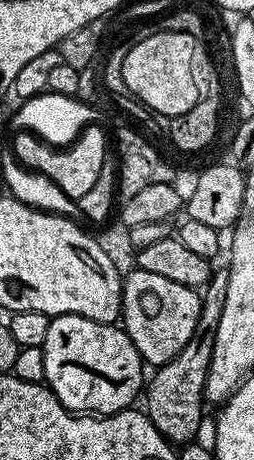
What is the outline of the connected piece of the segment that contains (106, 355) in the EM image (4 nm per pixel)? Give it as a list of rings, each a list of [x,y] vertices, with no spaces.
[[[61,313],[50,318],[47,339],[42,345],[44,351],[45,381],[63,403],[65,409],[72,413],[86,413],[94,416],[109,416],[130,408],[140,396],[145,385],[143,368],[145,362],[138,349],[125,333],[124,328],[116,324],[101,324],[97,320],[89,320],[83,316]]]

